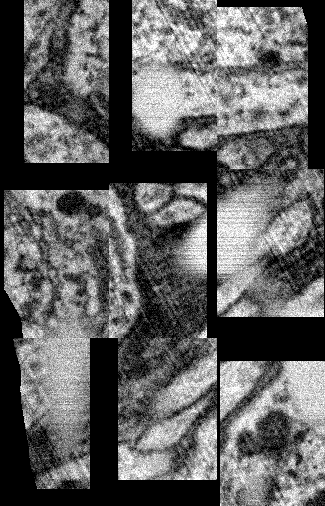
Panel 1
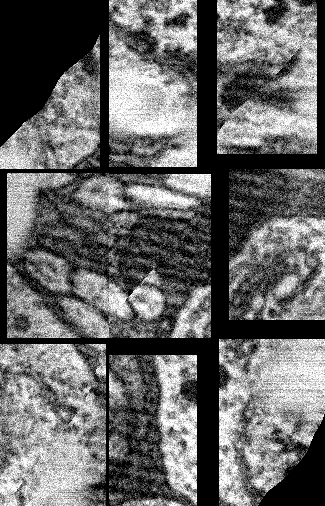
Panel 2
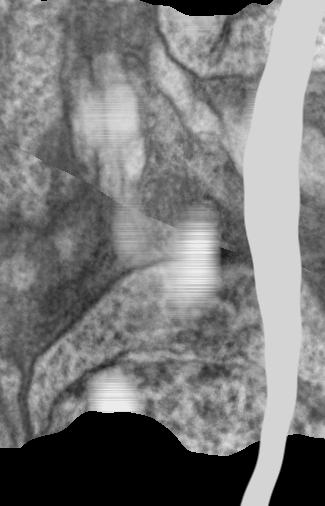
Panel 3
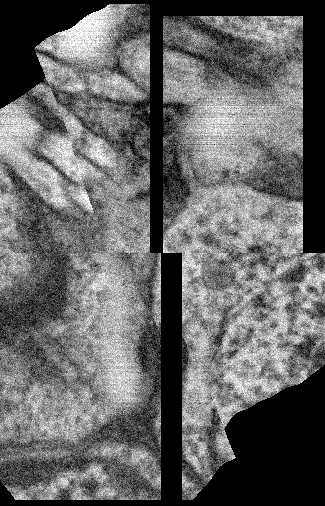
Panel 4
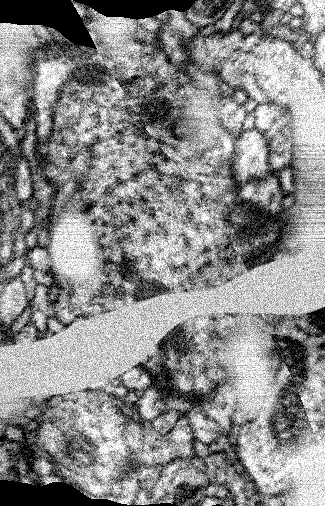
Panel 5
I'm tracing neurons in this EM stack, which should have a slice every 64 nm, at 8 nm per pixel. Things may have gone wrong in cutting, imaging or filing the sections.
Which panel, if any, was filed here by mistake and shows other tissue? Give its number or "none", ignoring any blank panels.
5

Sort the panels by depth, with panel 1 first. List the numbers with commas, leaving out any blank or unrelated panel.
1, 2, 3, 4

